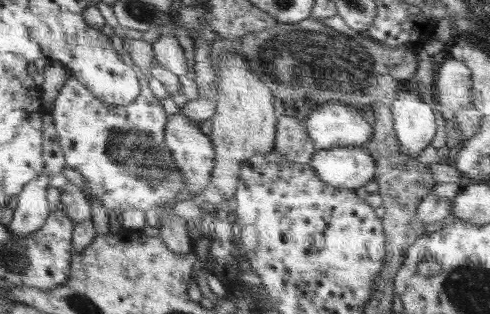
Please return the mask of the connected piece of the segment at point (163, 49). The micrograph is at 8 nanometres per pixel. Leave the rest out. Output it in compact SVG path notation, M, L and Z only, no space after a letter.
M162 34L152 46L155 60L163 68L178 76L188 74L188 58L186 58L180 43L172 34Z

